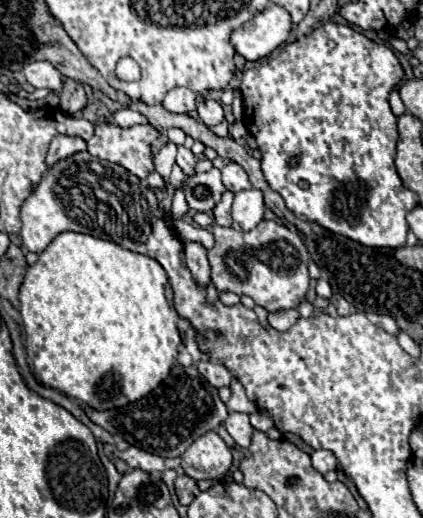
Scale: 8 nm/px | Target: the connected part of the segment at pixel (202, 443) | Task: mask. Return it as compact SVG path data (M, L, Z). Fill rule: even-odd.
M216 431L200 435L182 455L182 469L188 477L200 479L224 479L232 465L232 453Z

